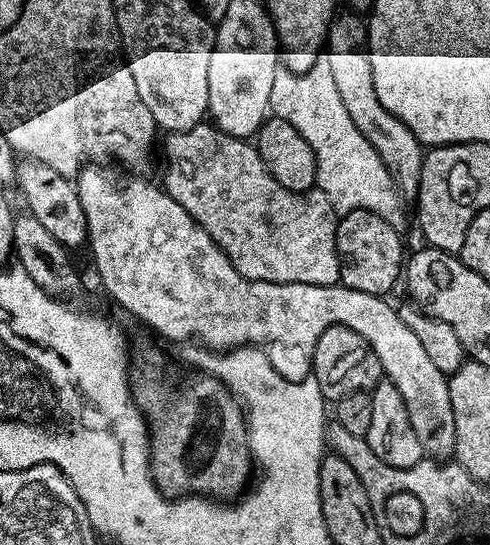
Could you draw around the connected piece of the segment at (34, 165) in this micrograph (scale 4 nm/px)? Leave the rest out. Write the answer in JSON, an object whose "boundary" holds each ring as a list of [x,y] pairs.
{"boundary":[[[22,157],[17,164],[17,180],[16,189],[21,189],[21,194],[25,197],[28,213],[35,216],[35,220],[39,220],[39,224],[43,224],[43,228],[47,228],[47,232],[51,232],[51,236],[55,236],[55,240],[59,240],[59,244],[63,244],[66,250],[76,252],[77,249],[84,247],[89,241],[89,233],[87,232],[87,216],[83,213],[83,204],[79,201],[79,192],[73,178],[64,178],[59,172],[55,172],[55,168],[50,168],[48,164],[43,164],[34,158]]]}

